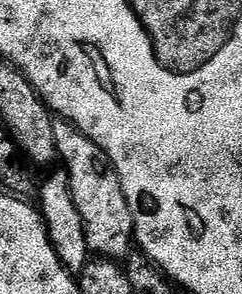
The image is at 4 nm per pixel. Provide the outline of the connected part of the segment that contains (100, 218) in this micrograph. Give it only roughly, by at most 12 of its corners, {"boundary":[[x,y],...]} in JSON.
{"boundary":[[68,121],[53,136],[92,254],[126,258],[135,224],[114,165]]}

